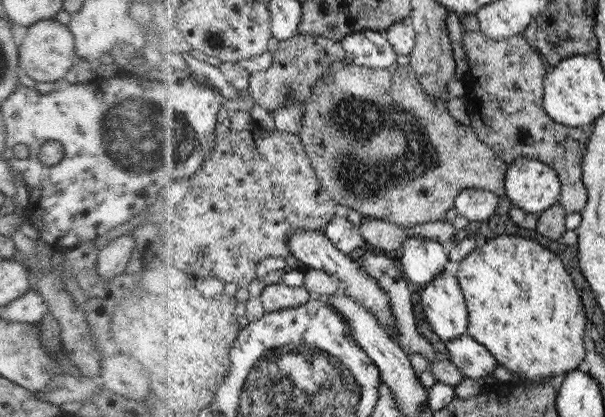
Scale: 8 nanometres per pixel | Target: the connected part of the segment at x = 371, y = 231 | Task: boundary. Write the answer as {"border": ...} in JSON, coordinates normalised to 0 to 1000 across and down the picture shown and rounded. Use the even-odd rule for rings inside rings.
{"border":[[[602,518],[598,528],[598,561],[607,578],[643,607],[664,600],[663,583],[673,576],[674,549],[640,528],[626,528],[617,518]]]}

